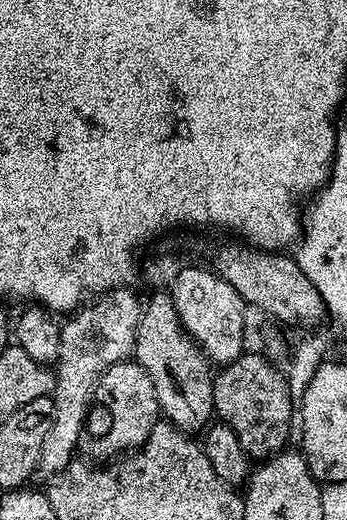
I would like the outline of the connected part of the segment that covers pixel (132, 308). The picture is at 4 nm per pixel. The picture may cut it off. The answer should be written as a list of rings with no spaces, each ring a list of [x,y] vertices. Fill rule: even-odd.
[[[117,287],[93,296],[61,324],[58,359],[54,362],[56,390],[50,394],[54,403],[54,423],[42,445],[41,474],[58,474],[74,460],[72,452],[80,441],[84,420],[89,420],[97,383],[114,363],[129,360],[136,352],[141,312],[142,301],[128,287]]]

